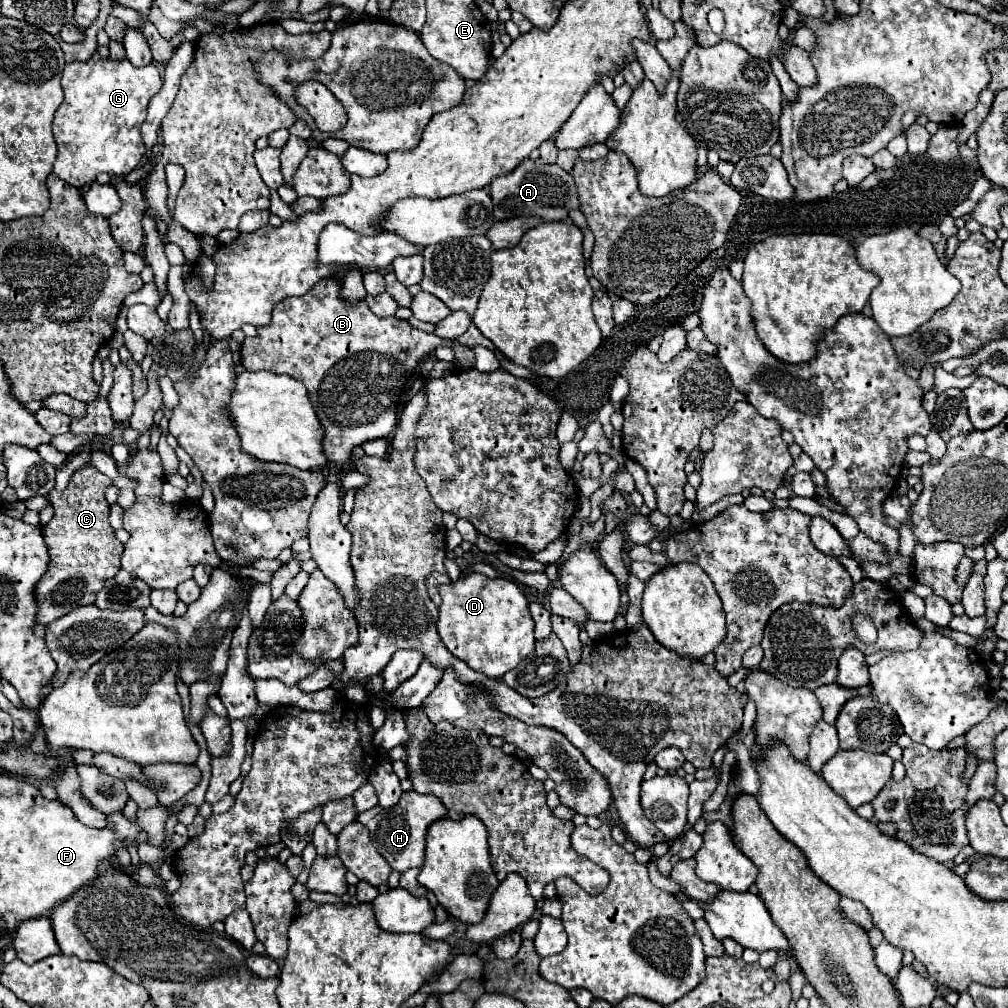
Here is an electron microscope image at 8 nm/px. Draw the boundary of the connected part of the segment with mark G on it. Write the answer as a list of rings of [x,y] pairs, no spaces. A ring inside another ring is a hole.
[[[95,53],[85,63],[65,65],[61,77],[65,99],[55,111],[55,119],[53,119],[53,137],[57,141],[57,151],[59,151],[53,165],[53,173],[77,189],[91,183],[99,173],[109,173],[109,175],[131,173],[139,165],[141,157],[145,157],[147,153],[143,147],[139,127],[147,117],[147,103],[161,89],[161,83],[163,83],[161,73],[153,63],[149,67],[133,67],[127,59],[123,61],[101,59]]]

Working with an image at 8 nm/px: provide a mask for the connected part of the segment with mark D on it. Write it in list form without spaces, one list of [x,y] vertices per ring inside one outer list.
[[[471,573],[449,585],[441,585],[439,593],[443,599],[437,621],[439,637],[445,647],[473,671],[481,671],[489,679],[503,679],[507,671],[533,653],[533,619],[529,613],[529,603],[517,583]]]

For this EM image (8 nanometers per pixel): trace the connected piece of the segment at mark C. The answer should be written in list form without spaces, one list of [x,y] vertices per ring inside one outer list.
[[[85,465],[71,477],[65,491],[57,493],[53,489],[49,493],[55,517],[43,527],[51,561],[47,573],[35,587],[37,601],[41,603],[37,615],[39,623],[49,625],[75,607],[95,603],[95,595],[103,583],[121,569],[119,557],[123,545],[117,541],[115,531],[109,525],[109,503],[105,499],[105,491],[111,485],[113,481],[99,473],[97,467]]]

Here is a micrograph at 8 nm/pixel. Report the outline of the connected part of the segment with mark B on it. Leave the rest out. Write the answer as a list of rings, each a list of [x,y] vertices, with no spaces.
[[[337,279],[317,281],[309,293],[289,297],[273,309],[273,321],[257,327],[255,337],[245,337],[241,361],[247,371],[287,373],[307,387],[315,413],[325,429],[323,453],[329,465],[351,463],[351,451],[365,441],[389,437],[397,427],[397,407],[409,387],[411,371],[417,371],[437,347],[453,347],[457,367],[475,367],[473,349],[453,339],[423,333],[397,317],[377,317],[365,299],[355,303],[341,297]]]

